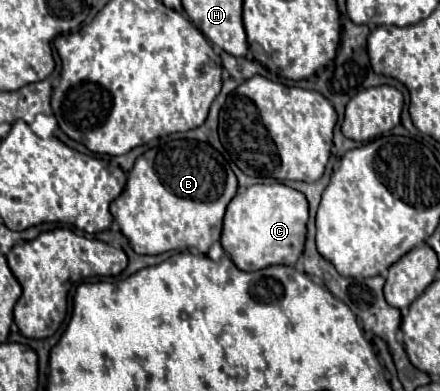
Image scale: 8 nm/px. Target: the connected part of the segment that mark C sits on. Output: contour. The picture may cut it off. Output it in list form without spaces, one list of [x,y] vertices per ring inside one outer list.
[[[282,183],[252,185],[240,191],[228,205],[220,243],[242,271],[260,271],[270,265],[294,265],[304,251],[308,223],[306,197]]]

